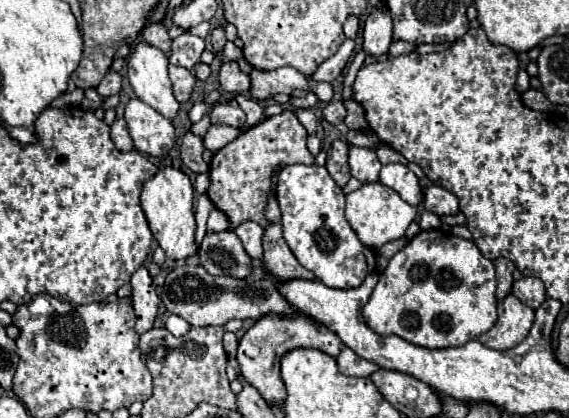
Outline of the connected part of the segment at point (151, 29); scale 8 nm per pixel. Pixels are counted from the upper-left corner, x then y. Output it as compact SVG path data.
M161 21L147 23L143 27L143 31L141 31L141 37L143 37L143 41L159 47L165 55L169 55L169 51L171 51L171 37L167 35L167 29L165 29L165 25Z

